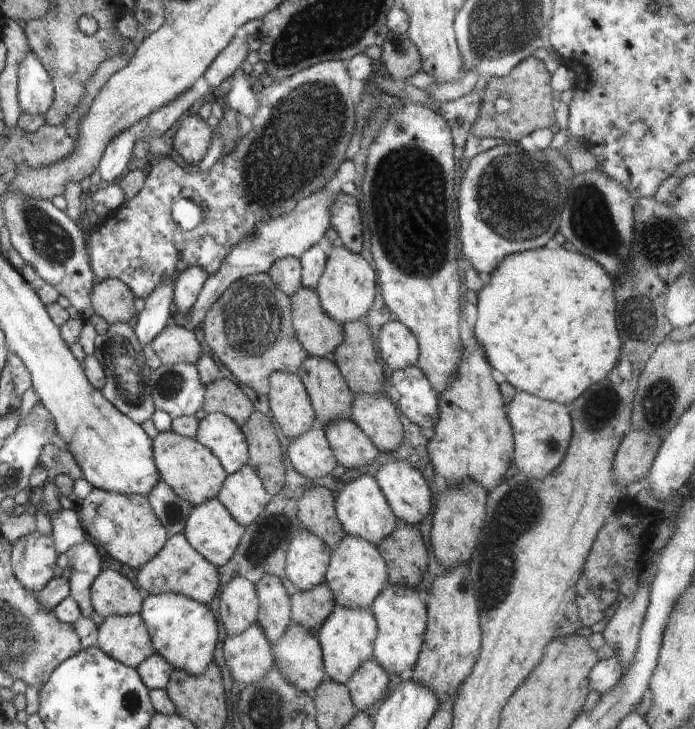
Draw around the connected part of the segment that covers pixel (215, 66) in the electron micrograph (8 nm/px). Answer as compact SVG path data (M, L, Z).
M235 36L230 44L212 60L212 64L210 64L208 70L203 74L204 80L217 91L217 87L226 78L232 77L234 72L240 68L242 62L246 60L248 53L246 39Z

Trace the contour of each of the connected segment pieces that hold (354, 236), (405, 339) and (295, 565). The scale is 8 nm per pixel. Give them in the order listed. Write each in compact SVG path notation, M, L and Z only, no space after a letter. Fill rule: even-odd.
M340 189L330 208L330 224L338 233L338 243L350 252L360 254L362 251L362 220L356 198L347 190Z
M390 320L382 326L376 349L384 364L393 371L417 366L419 346L416 337L398 320Z
M303 528L288 546L284 568L288 580L300 591L320 586L326 578L331 551L318 536Z

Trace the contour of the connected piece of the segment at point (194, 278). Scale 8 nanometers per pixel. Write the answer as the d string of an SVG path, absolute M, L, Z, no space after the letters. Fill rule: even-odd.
M200 266L186 268L174 281L174 311L186 316L190 312L204 282L208 280L206 270Z

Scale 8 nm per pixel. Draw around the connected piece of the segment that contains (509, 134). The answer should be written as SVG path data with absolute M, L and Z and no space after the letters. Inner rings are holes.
M536 57L524 58L504 78L492 78L487 81L487 86L482 91L478 118L472 126L470 135L474 138L502 138L526 144L530 132L549 129L555 123L556 102L552 96L551 74L546 70L544 62ZM498 98L508 98L508 112L496 111Z

